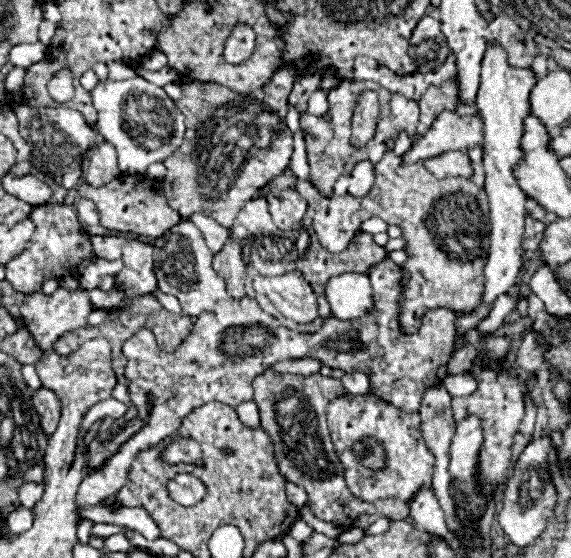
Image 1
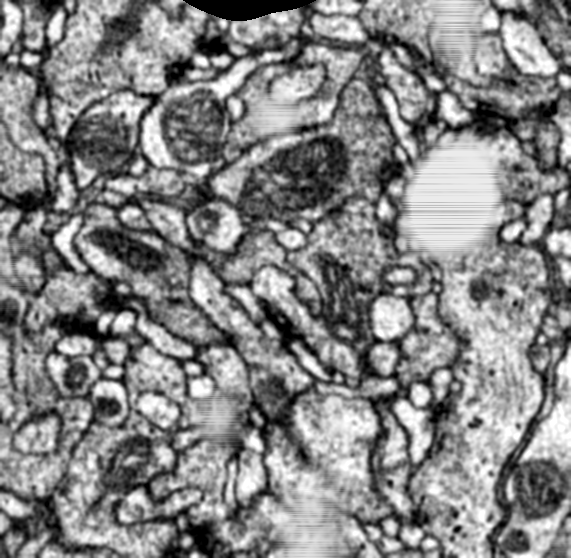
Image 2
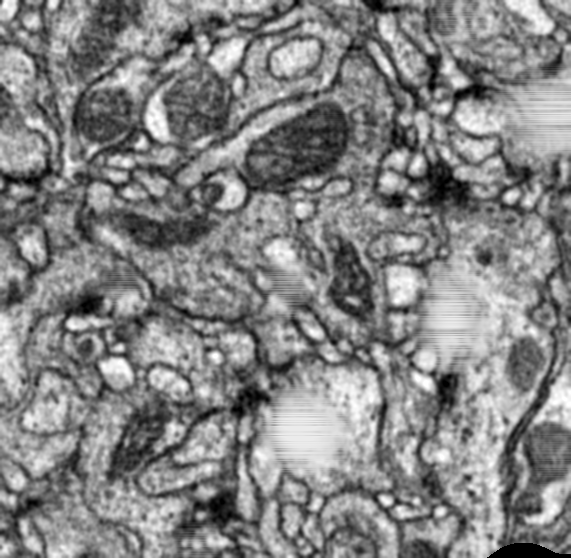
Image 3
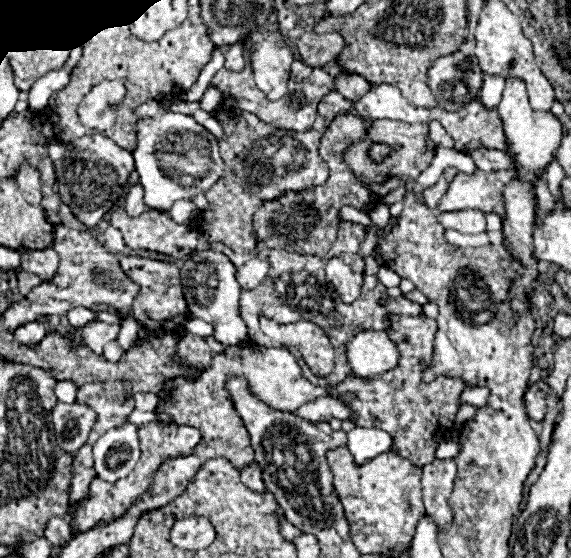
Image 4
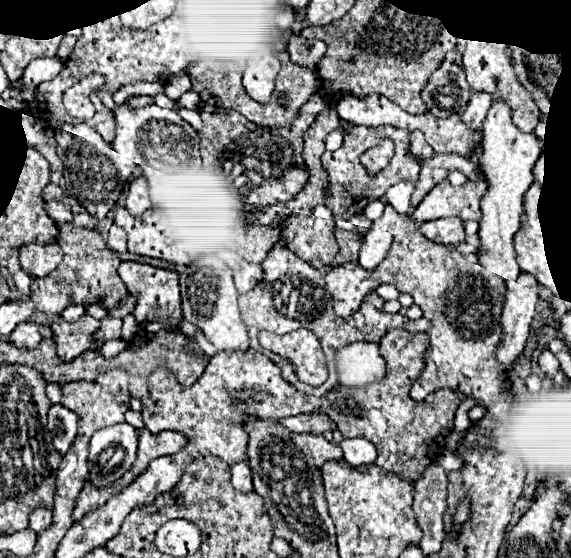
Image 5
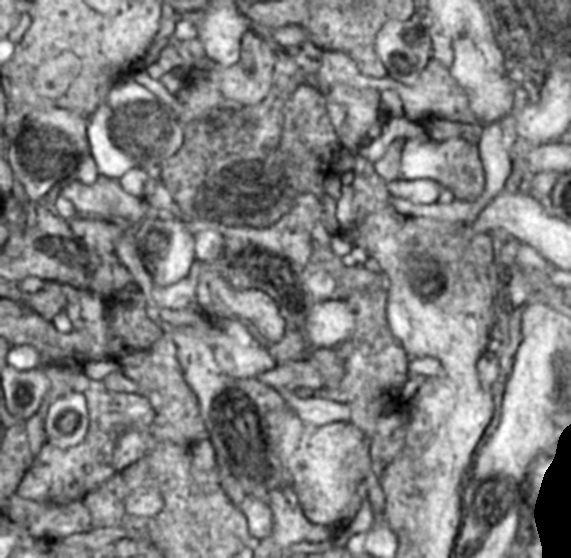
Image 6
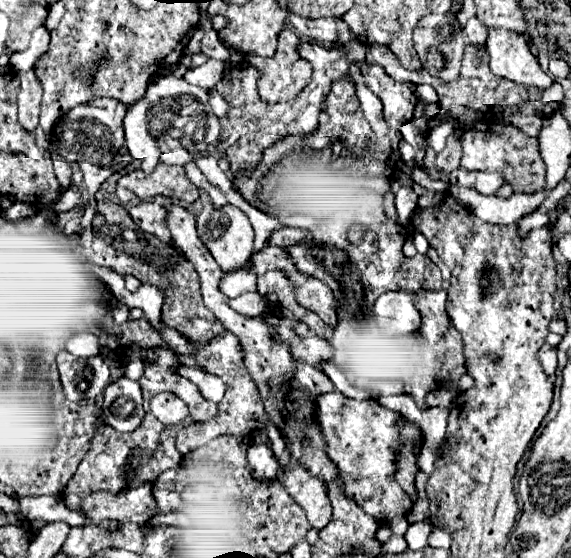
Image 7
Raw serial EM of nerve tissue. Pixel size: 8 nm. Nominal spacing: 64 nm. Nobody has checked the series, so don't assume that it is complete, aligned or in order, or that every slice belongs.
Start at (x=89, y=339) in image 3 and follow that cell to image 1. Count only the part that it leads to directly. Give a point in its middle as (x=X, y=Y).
(x=48, y=404)

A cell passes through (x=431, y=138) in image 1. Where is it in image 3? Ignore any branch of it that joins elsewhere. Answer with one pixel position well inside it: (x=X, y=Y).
(x=527, y=147)

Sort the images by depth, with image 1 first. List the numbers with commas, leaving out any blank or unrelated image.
1, 5, 4, 6, 7, 2, 3

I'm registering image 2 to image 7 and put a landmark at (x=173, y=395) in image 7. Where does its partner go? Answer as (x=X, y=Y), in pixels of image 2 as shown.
(x=161, y=397)

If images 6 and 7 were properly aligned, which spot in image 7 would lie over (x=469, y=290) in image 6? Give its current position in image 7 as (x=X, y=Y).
(x=527, y=282)

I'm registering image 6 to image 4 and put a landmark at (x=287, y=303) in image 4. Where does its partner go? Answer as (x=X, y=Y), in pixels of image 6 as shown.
(x=237, y=272)

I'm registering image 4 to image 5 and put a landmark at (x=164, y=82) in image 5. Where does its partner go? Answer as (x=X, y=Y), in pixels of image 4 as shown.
(x=176, y=89)

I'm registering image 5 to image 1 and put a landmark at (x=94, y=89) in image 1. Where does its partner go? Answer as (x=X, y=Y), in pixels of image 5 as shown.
(x=111, y=108)

